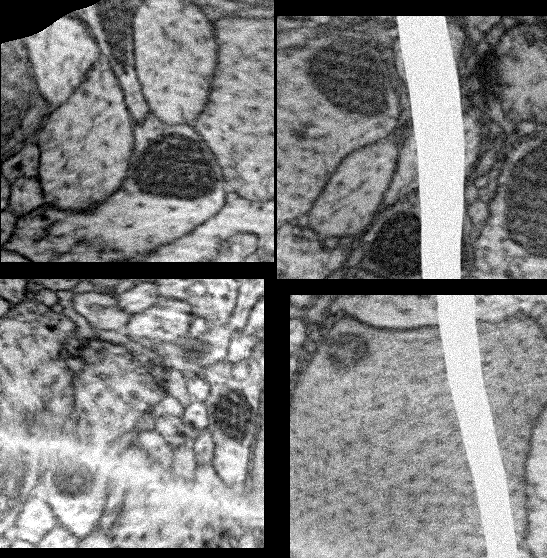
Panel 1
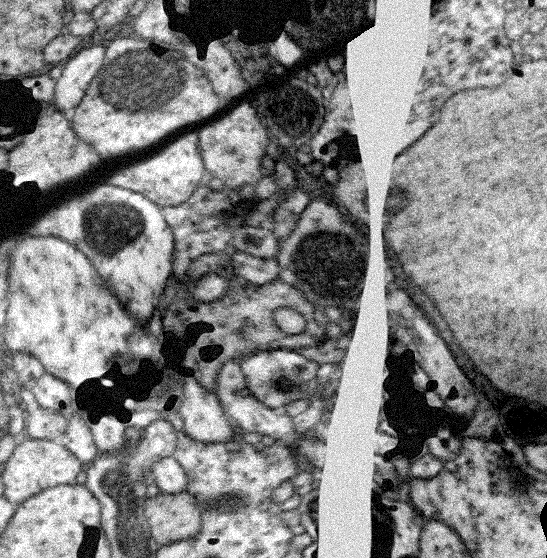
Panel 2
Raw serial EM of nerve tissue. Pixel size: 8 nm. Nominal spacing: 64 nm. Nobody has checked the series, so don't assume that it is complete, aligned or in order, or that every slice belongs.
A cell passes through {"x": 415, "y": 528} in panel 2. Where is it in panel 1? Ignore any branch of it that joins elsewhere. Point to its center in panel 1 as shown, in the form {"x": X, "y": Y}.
{"x": 77, "y": 492}

